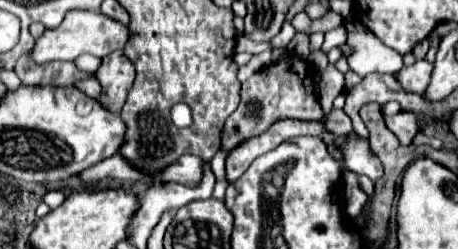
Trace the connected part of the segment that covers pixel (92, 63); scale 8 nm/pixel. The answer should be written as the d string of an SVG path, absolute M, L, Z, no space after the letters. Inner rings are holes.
M84 54L84 56L76 58L76 60L74 60L74 64L76 64L80 70L98 70L98 66L100 66L100 58Z

